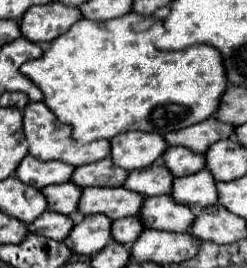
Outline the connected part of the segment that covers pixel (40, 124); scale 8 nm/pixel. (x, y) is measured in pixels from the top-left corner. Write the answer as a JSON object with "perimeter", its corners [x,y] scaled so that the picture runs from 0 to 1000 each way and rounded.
{"perimeter":[[[117,381],[93,410],[93,470],[101,470],[101,515],[117,530],[117,575],[134,575],[158,597],[247,597],[296,619],[336,619],[368,604],[401,604],[441,582],[449,537],[433,522],[393,522],[360,537],[328,537],[287,507],[287,470],[247,463],[231,433],[174,388],[174,381]]]}

